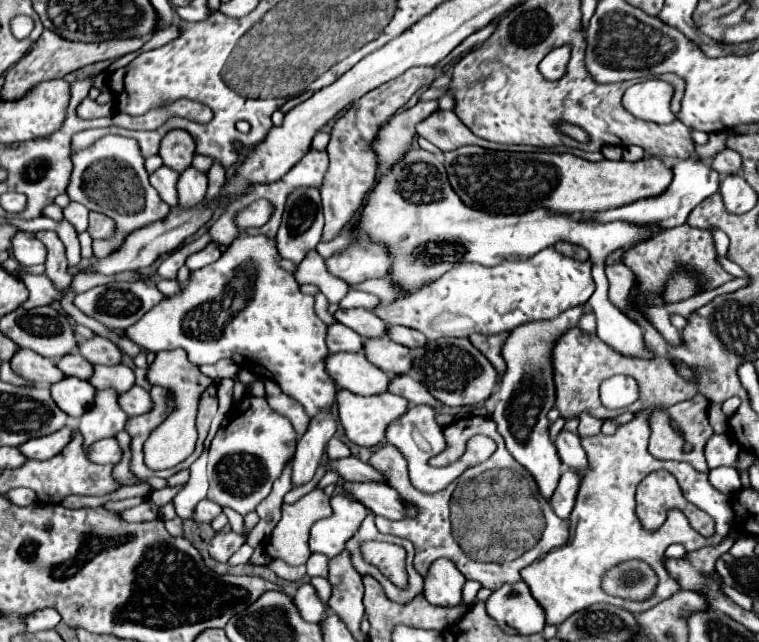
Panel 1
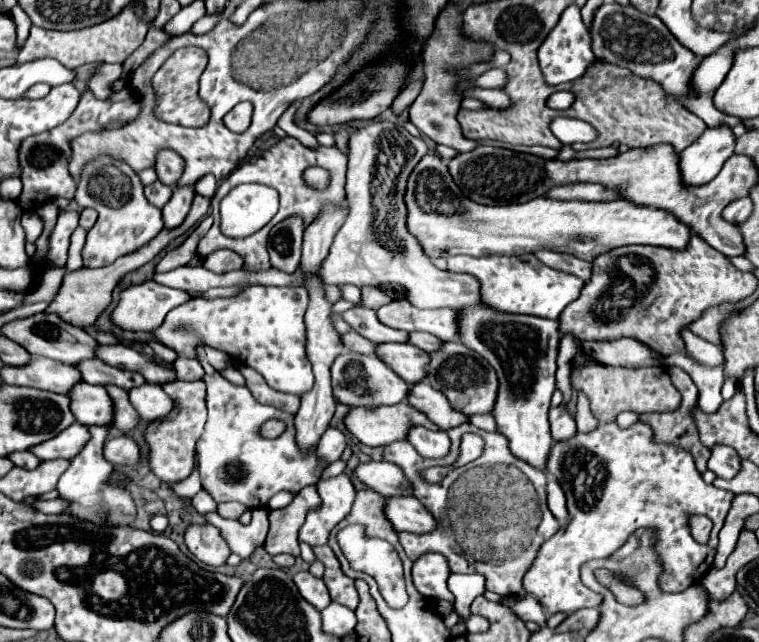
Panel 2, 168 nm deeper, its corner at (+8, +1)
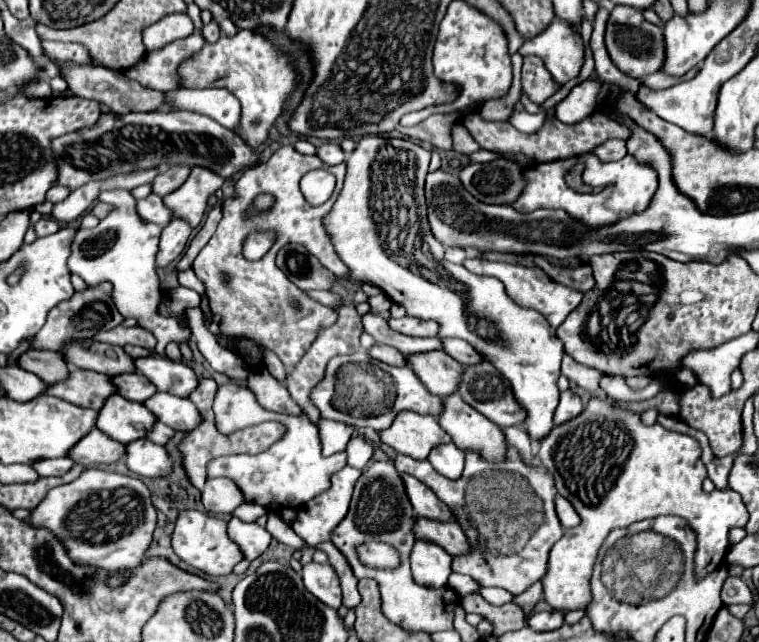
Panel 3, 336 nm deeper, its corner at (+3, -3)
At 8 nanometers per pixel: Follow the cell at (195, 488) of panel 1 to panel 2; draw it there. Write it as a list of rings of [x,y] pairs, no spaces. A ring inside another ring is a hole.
[[[259,507],[253,511],[253,519],[249,525],[243,525],[239,521],[231,521],[231,519],[223,519],[219,513],[209,513],[207,521],[223,533],[223,539],[227,541],[227,545],[233,553],[247,559],[255,551],[255,547],[265,543],[265,537],[269,531],[267,515],[269,515],[269,511],[265,507]]]

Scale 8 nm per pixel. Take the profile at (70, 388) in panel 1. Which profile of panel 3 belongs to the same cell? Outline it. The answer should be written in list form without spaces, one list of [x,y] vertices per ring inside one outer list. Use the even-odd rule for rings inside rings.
[[[114,393],[104,401],[104,407],[96,419],[96,427],[114,441],[126,445],[130,441],[142,439],[154,421],[156,417],[152,417],[152,413],[142,403],[128,401]]]

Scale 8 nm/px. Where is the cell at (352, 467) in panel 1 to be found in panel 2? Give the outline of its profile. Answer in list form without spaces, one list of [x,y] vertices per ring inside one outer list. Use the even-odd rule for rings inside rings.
[[[371,461],[355,469],[357,477],[373,491],[383,493],[385,497],[407,497],[411,493],[411,483],[403,477],[403,471],[389,461]]]

